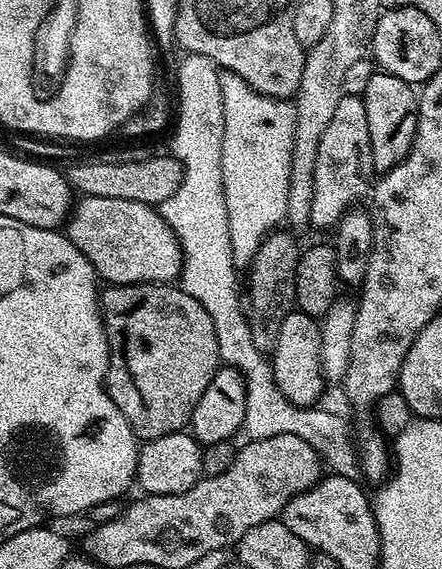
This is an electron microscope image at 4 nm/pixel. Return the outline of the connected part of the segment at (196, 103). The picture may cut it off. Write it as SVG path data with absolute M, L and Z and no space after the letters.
M187 53L186 59L178 66L178 94L176 90L176 121L173 123L172 131L174 130L174 149L172 154L177 158L180 165L183 166L183 179L180 180L180 186L168 200L164 200L160 205L160 213L162 219L168 224L168 228L172 228L172 232L178 237L178 243L182 249L182 273L180 275L180 285L184 292L188 292L188 296L196 296L196 300L200 300L200 304L204 304L205 311L208 316L212 316L212 328L216 328L216 348L218 349L218 357L227 366L231 366L233 370L238 370L240 376L244 380L244 430L245 433L250 433L251 439L267 438L268 436L296 436L299 440L305 440L307 444L312 444L312 448L322 457L323 463L333 473L343 474L346 478L357 479L360 471L358 469L358 448L356 445L355 435L350 435L350 426L338 414L333 414L330 410L318 410L317 405L312 406L297 406L292 404L292 400L288 400L288 396L284 396L284 392L280 392L280 384L276 384L276 376L271 359L267 355L260 352L260 348L256 348L256 344L252 341L252 328L250 327L250 319L248 317L247 307L244 305L244 294L238 291L238 278L240 278L239 270L234 267L232 260L232 239L228 237L228 208L224 204L224 180L222 179L222 157L220 156L220 148L224 144L224 96L220 92L220 68L212 60L208 60L208 56L200 56L199 54Z

